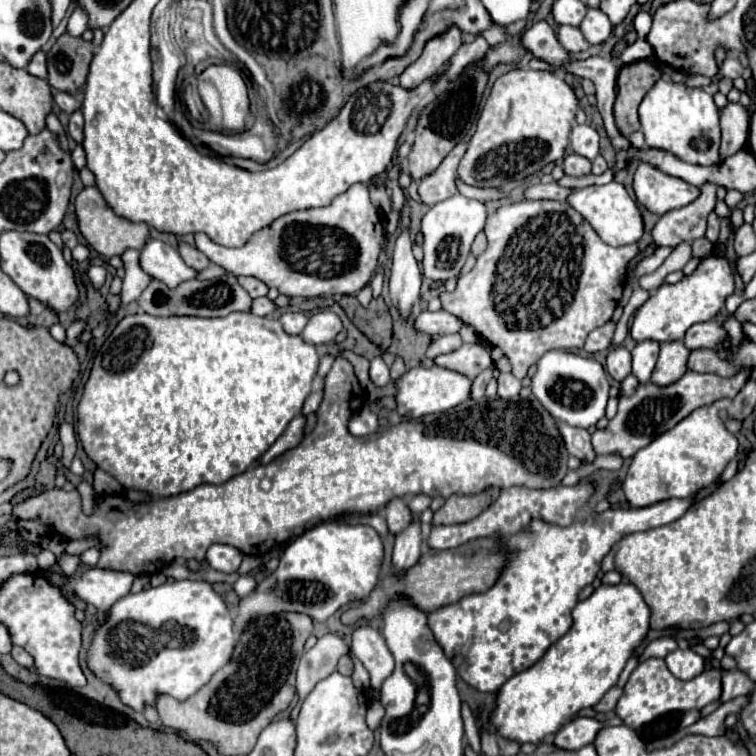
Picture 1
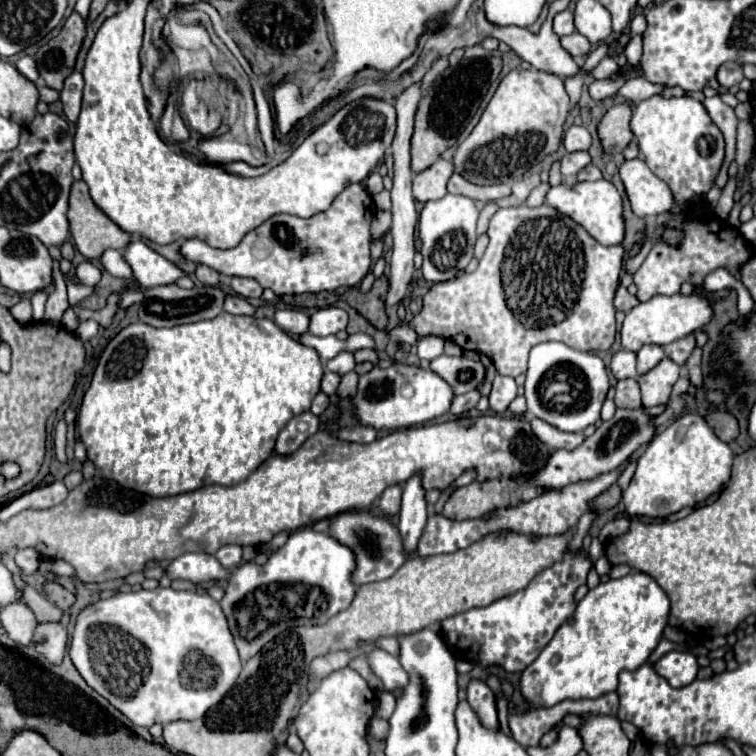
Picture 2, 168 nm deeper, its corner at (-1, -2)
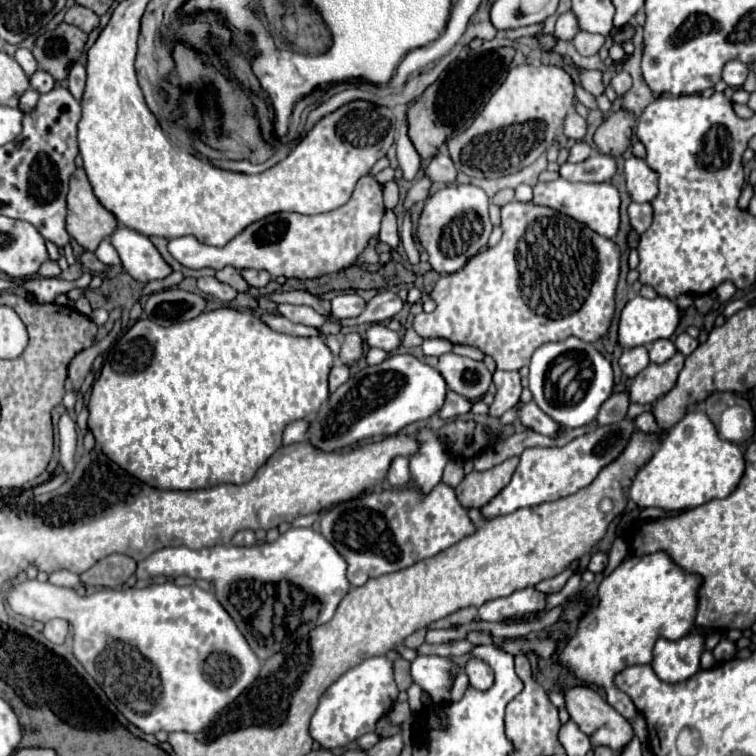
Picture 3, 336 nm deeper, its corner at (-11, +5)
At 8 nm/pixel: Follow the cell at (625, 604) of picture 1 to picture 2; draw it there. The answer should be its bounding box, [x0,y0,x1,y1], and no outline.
[519,572,667,708]

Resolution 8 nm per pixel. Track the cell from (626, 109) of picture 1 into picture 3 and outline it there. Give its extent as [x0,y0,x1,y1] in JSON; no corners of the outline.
[593,109,635,157]

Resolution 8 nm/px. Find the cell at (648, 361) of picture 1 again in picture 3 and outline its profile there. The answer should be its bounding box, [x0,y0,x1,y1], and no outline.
[649,339,677,363]

